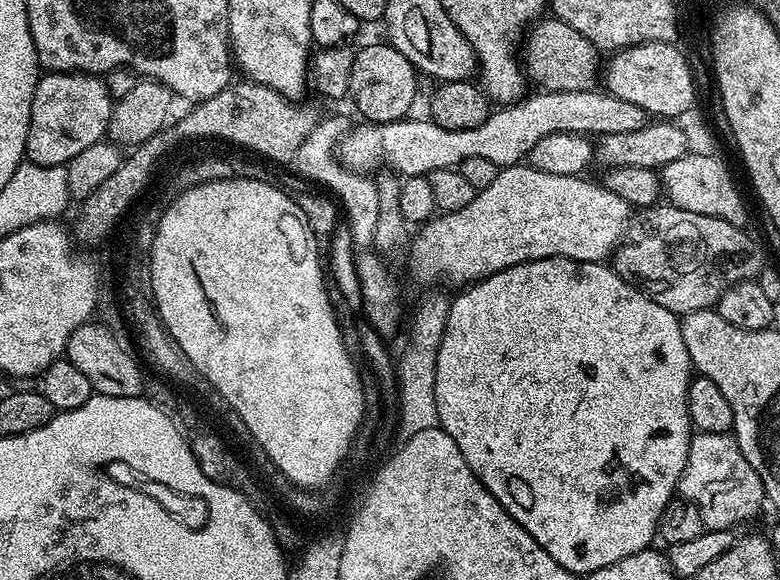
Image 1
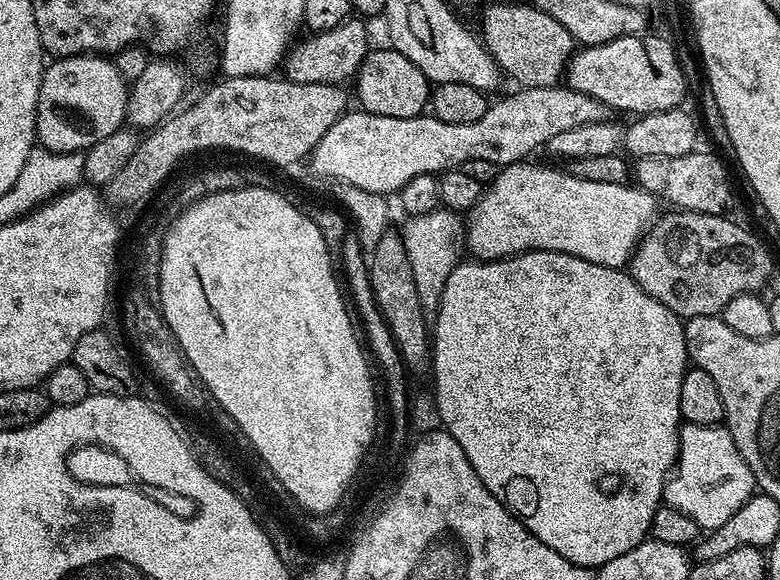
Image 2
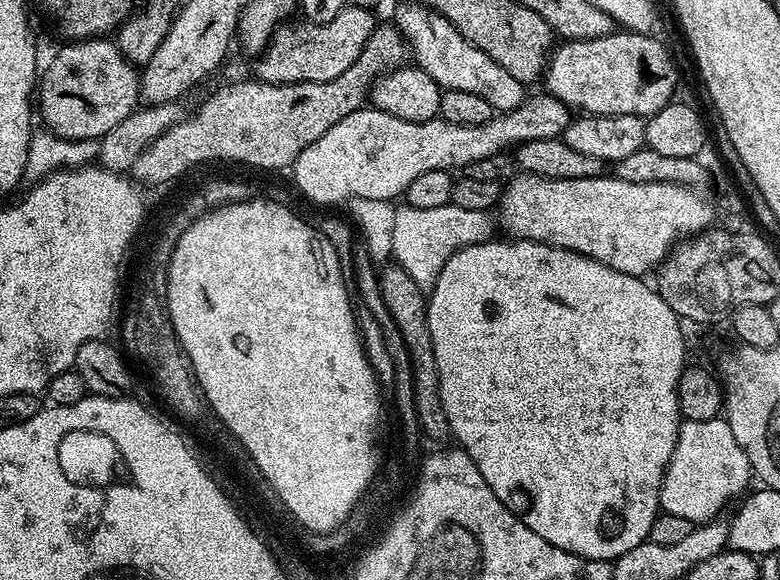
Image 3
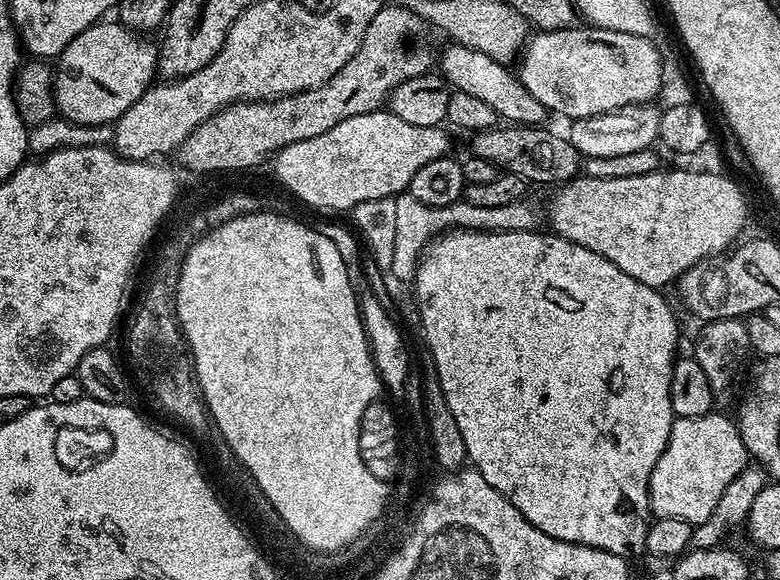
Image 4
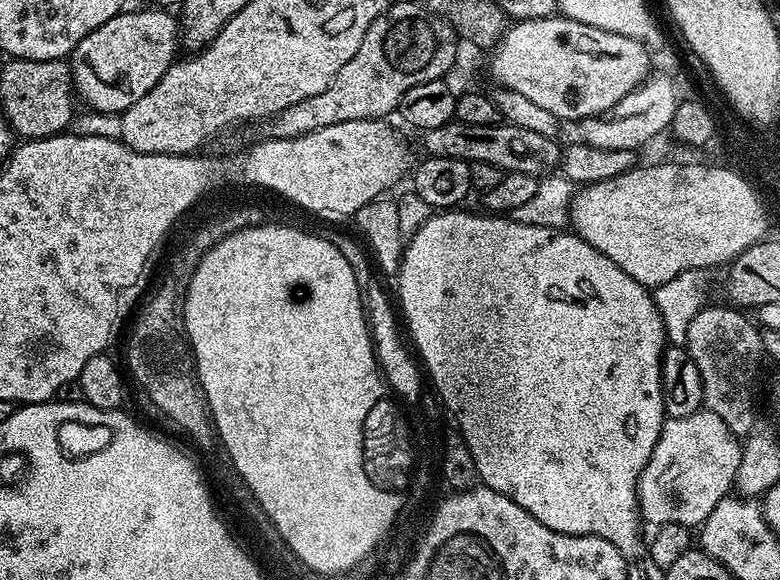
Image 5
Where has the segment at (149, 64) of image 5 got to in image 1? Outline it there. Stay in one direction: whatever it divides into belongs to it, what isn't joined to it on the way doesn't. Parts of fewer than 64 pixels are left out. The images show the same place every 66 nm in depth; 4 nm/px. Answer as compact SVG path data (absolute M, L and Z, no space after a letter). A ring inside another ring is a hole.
M48 72L41 75L30 106L27 159L42 166L64 166L86 146L105 139L114 101L99 75L91 72Z

